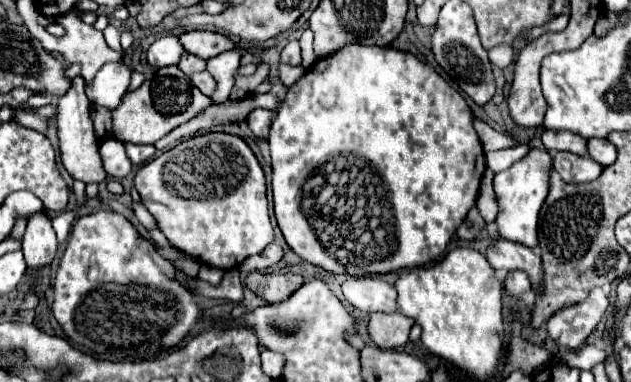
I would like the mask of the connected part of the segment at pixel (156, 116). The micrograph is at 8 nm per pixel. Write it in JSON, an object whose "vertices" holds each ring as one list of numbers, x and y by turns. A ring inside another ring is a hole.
{"vertices":[[163,67,157,69,157,73,147,75,145,83,129,91,121,105,113,111,113,133,117,139,125,143,157,143,161,137,165,137,169,131,179,127,181,123,193,119,199,111,207,109,211,105,211,99,203,95,189,77,179,67]]}

